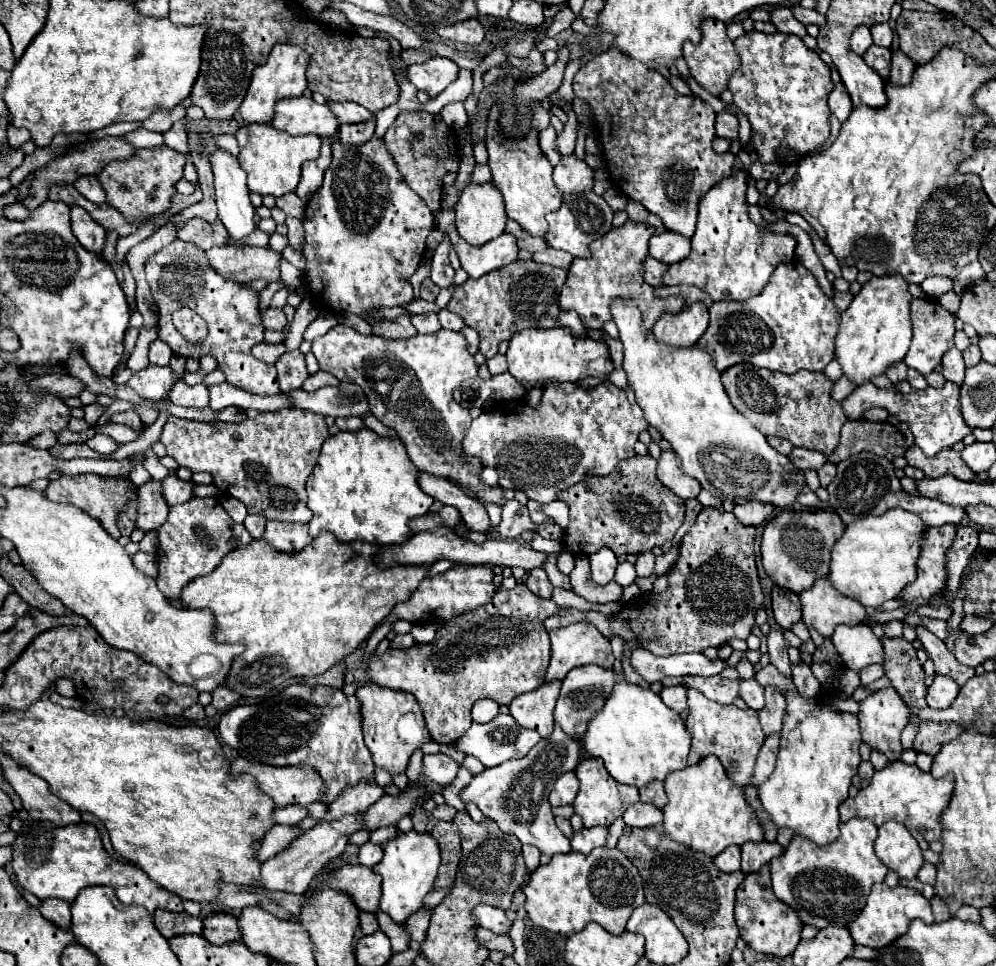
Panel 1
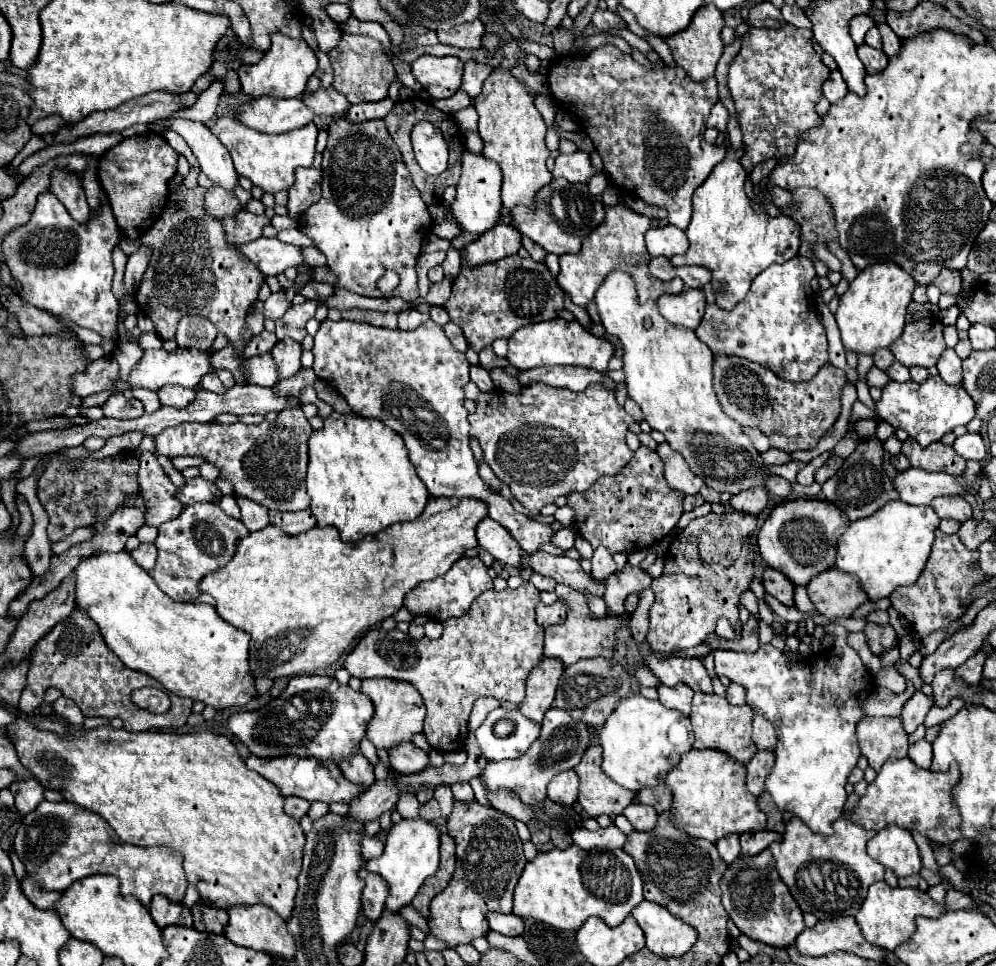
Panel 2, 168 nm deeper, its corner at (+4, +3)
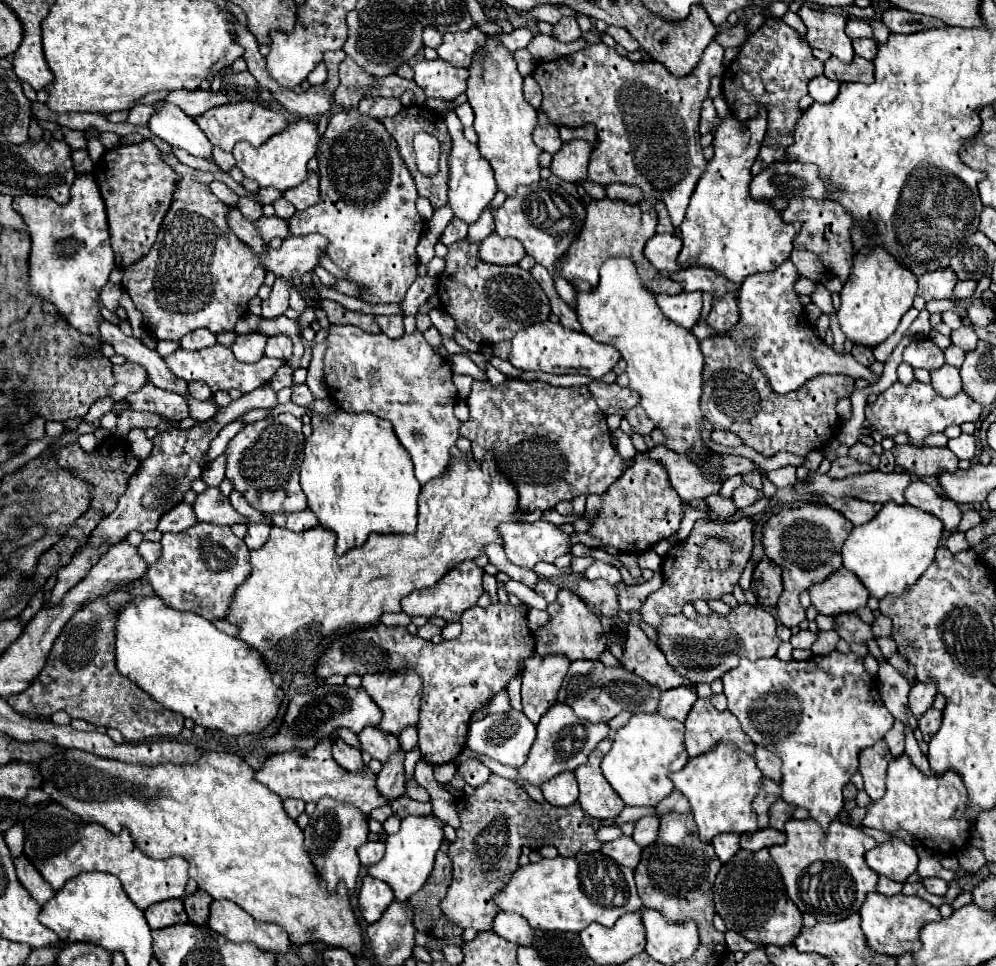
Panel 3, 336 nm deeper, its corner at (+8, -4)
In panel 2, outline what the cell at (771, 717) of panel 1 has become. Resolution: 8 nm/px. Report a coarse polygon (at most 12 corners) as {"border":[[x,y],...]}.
{"border":[[754,712],[752,740],[758,748],[774,750],[776,730],[770,720]]}

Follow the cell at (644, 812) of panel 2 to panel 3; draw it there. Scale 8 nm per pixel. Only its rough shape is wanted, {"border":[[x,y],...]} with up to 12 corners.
{"border":[[642,817],[632,837],[648,847],[658,835],[658,817]]}

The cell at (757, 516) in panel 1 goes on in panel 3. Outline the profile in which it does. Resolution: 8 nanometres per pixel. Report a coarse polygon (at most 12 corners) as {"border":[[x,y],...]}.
{"border":[[740,485],[732,499],[738,509],[752,505],[758,491],[750,485]]}

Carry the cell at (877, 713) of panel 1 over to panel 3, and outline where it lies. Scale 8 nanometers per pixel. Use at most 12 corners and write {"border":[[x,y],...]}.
{"border":[[878,741],[860,753],[864,789],[872,801],[886,791],[886,767],[894,759]]}

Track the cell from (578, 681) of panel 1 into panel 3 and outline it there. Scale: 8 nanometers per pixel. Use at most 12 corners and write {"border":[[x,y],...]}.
{"border":[[572,661],[558,701],[590,723],[656,713],[638,675]]}

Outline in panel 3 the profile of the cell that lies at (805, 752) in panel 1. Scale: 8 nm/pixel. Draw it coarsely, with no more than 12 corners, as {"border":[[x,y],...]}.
{"border":[[856,653],[748,661],[728,711],[826,829],[894,725]]}

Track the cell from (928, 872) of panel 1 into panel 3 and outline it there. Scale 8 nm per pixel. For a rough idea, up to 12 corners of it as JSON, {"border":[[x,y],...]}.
{"border":[[924,879],[928,893],[946,895],[948,883],[938,879]]}

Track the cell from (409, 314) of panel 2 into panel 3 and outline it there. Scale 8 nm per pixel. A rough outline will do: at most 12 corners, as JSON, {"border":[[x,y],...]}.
{"border":[[376,315],[390,339],[404,335],[402,315]]}

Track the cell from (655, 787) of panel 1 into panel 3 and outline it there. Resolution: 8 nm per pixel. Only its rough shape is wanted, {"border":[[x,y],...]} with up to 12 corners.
{"border":[[680,791],[656,807],[658,815],[670,811],[690,813],[690,803]]}

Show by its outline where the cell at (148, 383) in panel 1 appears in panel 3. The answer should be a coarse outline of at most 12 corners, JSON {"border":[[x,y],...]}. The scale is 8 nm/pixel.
{"border":[[220,343],[178,349],[164,361],[186,383],[214,393],[266,385],[282,359],[234,361]]}

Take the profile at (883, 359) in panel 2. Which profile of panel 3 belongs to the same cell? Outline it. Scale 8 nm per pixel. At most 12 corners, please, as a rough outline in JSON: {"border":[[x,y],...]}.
{"border":[[852,347],[852,357],[870,367],[874,355],[870,347]]}

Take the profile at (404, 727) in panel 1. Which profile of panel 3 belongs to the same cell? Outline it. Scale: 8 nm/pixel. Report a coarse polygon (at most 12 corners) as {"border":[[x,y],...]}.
{"border":[[412,669],[372,673],[362,687],[382,709],[378,727],[416,725],[422,679]]}

